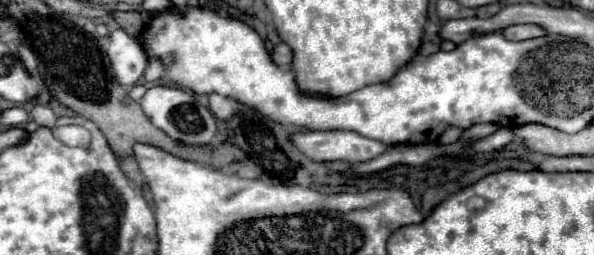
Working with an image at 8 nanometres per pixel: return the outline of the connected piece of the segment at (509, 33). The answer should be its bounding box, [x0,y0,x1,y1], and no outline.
[503,24,545,40]

